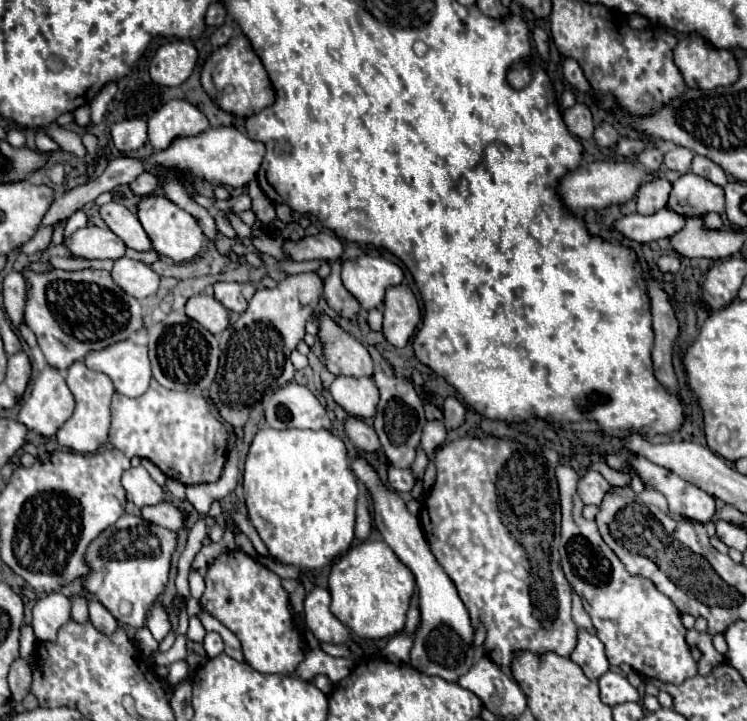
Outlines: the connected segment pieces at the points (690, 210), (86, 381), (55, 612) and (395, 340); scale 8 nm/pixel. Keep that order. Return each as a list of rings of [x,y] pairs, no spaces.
[[[689,171],[675,179],[671,185],[673,189],[669,193],[667,207],[683,217],[703,217],[709,211],[721,215],[725,209],[723,189],[701,175]]]
[[[77,361],[67,371],[67,387],[75,397],[75,413],[71,419],[57,431],[57,443],[75,453],[95,453],[107,443],[107,433],[111,425],[111,397],[115,393],[111,379],[105,373],[95,373],[85,367],[83,361]]]
[[[51,593],[39,599],[33,607],[31,627],[39,641],[55,641],[57,631],[71,619],[69,615],[71,603],[61,593]]]
[[[407,285],[389,287],[383,305],[383,335],[395,347],[405,347],[421,321],[415,293]]]

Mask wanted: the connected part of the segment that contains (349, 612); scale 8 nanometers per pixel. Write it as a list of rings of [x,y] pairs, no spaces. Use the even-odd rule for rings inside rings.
[[[363,541],[349,549],[329,573],[331,613],[359,639],[385,639],[399,635],[405,625],[415,577],[385,541]]]

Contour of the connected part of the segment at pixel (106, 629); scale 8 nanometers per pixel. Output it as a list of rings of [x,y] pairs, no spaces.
[[[95,599],[89,601],[89,619],[95,625],[95,629],[99,629],[103,635],[111,635],[119,627],[115,617]]]

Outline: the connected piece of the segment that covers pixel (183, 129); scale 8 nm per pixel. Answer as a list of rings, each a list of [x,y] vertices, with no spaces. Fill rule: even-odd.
[[[175,99],[163,105],[149,119],[149,143],[155,149],[167,149],[171,139],[193,137],[209,127],[207,117],[189,101]]]

